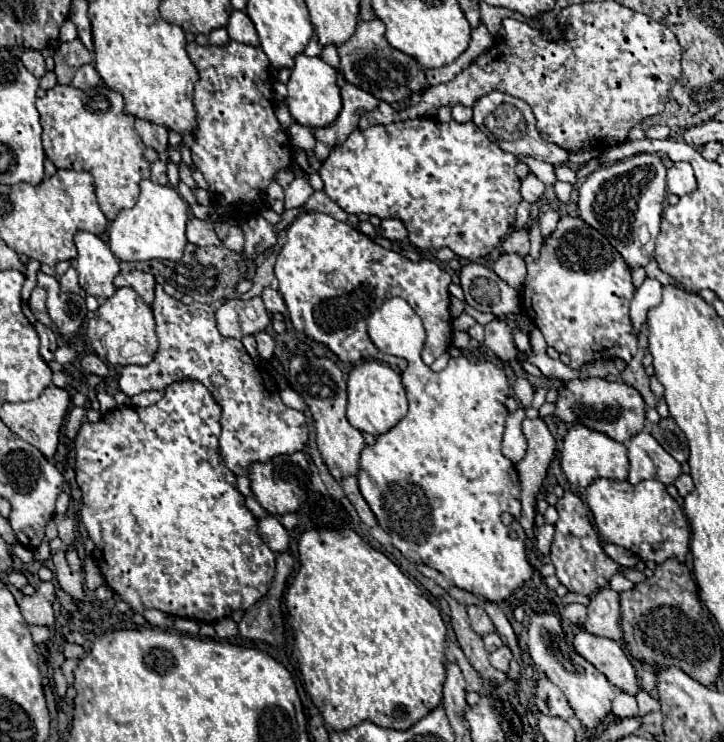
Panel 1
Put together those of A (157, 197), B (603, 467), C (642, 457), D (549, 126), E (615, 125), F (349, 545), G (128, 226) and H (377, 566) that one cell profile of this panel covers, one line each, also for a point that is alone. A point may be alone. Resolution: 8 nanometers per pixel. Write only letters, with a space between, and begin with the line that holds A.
A G
B
C
D E
F H

